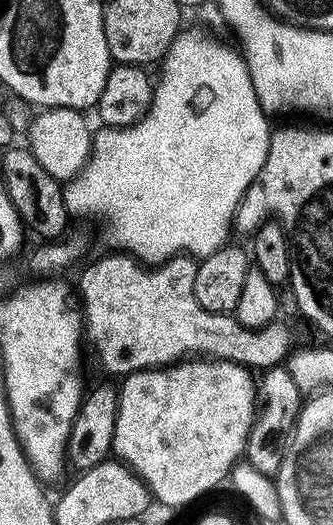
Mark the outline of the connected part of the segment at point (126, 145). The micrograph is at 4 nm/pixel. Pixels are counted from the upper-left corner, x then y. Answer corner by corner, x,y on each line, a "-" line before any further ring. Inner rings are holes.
188,30
181,31
180,35
176,37
176,41
170,46
170,50
166,53
163,58
162,63
159,65
160,68
160,80
155,81
154,87
152,89
152,104
148,108
148,113
142,117
140,121
136,124
131,124
125,128
110,128
107,126
101,127
99,131
95,133
92,137
92,155
88,157
87,162
84,163
84,168
77,174
75,180
67,180
62,185
63,190
63,205
66,206
68,215
75,216
76,213
80,212
84,216
97,216
98,219
104,220
104,236
108,239
109,249
119,250
121,253
134,256
137,260
149,265
155,266
158,264
163,264
164,261
169,260
172,256
179,256
181,254
191,254
196,258
203,258
214,254
214,250
223,248
226,241
229,239
228,228
230,232
230,225
235,221
236,218
236,207
240,204
240,199
246,194
246,190
254,182
254,178
262,170
262,166
266,162
266,154
268,153
268,137
270,135
270,127
268,128
268,123
270,123
269,117
266,115
262,109
260,109
260,103
258,98
254,94
254,86
250,82
250,74
248,73
248,67
244,61
243,55
235,47
227,48
224,44
219,44
216,40
211,40
208,36
203,36
200,32
188,32

